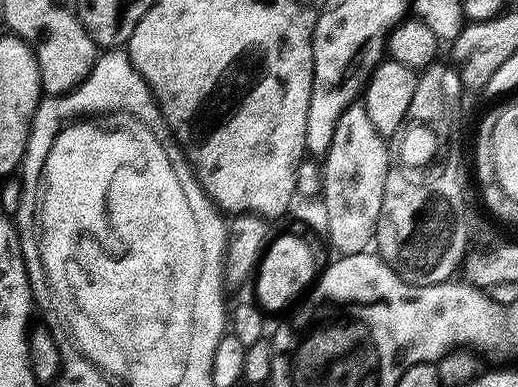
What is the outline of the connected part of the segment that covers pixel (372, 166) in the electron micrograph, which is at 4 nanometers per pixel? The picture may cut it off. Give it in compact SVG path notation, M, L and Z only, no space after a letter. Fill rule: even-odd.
M356 102L341 114L333 132L333 142L321 162L321 201L327 211L326 239L339 254L368 251L385 196L386 172L390 168L388 141L369 122L362 103Z

